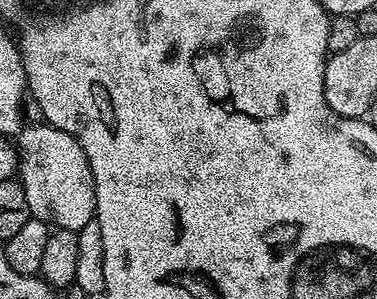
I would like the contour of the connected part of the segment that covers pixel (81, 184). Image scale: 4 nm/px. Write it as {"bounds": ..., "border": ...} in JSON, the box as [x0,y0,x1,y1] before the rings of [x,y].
{"bounds":[16,122,96,234],"border":[[[45,122],[37,123],[24,129],[16,139],[24,170],[26,166],[24,183],[31,217],[55,229],[76,234],[83,224],[95,219],[96,194],[88,158],[72,134],[64,134],[64,130]]]}

